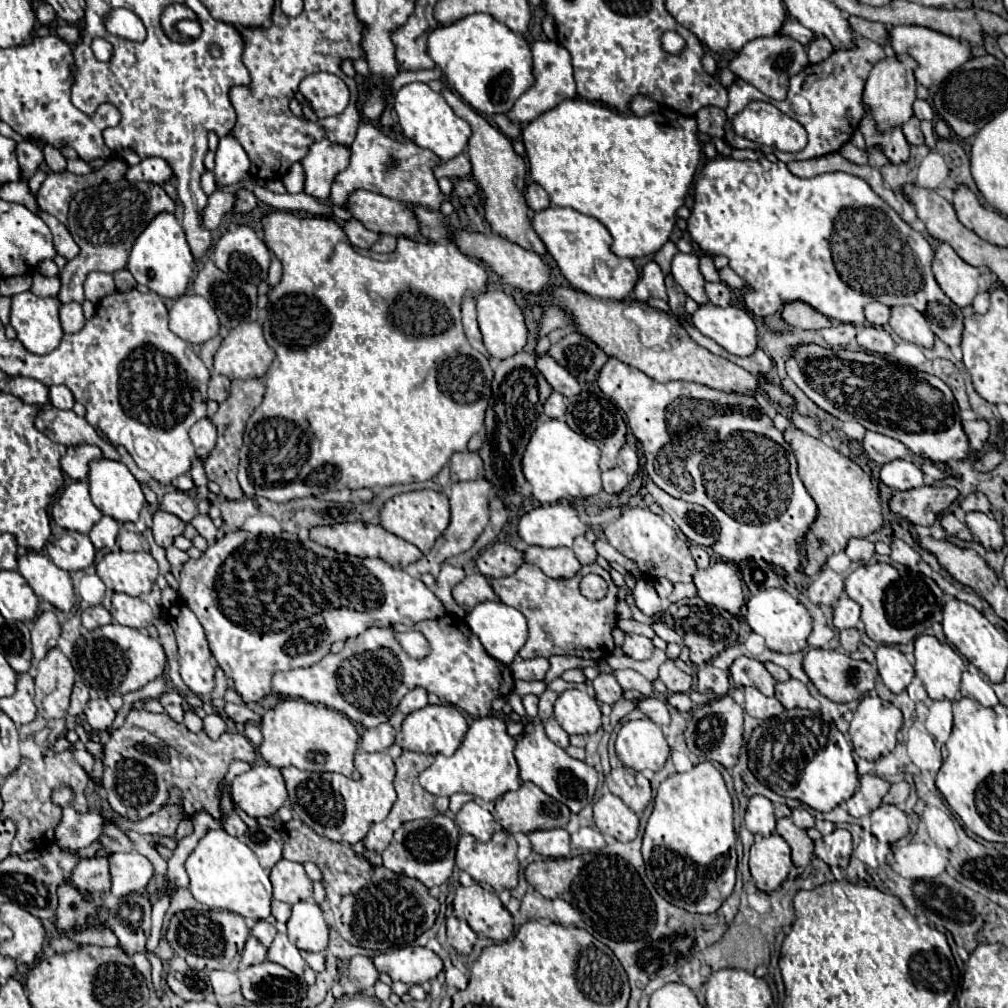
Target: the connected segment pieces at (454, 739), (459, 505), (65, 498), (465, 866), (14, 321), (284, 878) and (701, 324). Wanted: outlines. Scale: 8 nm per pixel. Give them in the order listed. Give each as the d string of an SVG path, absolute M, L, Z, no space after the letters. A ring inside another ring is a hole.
M427 705L405 717L403 727L401 727L399 745L403 749L419 751L419 753L453 755L457 751L457 747L461 745L465 733L467 733L467 719L459 709L455 709L453 705Z
M479 477L475 481L459 481L459 483L451 485L451 497L449 497L451 523L445 529L445 533L437 539L435 547L415 563L419 573L431 573L433 577L437 577L445 559L449 559L453 555L459 555L459 553L463 553L463 551L473 547L477 537L487 527L487 521L489 521L489 515L491 515L491 511L489 511L489 495L491 493L493 493L491 481L487 481L485 477Z
M75 481L61 491L59 501L51 509L51 517L63 529L89 533L103 513L91 501L89 485L85 481Z
M497 831L493 837L483 843L477 841L475 837L463 833L459 837L457 845L457 857L455 865L463 871L467 871L477 883L493 887L497 893L503 889L513 889L517 885L517 873L519 873L519 861L517 861L517 841L509 831Z
M31 291L11 297L11 325L17 331L17 339L25 345L27 351L45 355L59 345L63 337L63 329L59 325L59 307L59 297L37 297Z
M281 859L271 869L271 883L273 883L273 897L285 903L299 903L313 897L313 881L307 877L301 863Z
M701 305L693 315L693 325L709 339L733 355L751 355L757 347L757 329L747 311L739 307Z

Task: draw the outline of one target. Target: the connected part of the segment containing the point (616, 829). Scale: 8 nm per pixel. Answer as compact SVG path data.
M605 793L593 805L593 819L603 835L611 835L621 843L629 843L637 837L639 817L613 793Z

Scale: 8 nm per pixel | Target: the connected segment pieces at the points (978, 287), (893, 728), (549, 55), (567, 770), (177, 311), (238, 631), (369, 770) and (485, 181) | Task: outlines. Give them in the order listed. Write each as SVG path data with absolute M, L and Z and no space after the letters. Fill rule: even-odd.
M941 243L935 251L933 275L943 293L959 307L971 305L977 293L995 283L995 275L987 267L971 267L947 243Z
M877 695L861 699L853 713L849 735L853 751L863 759L877 759L897 745L897 733L903 727L903 713Z
M543 39L535 41L531 49L533 49L533 79L535 79L535 83L507 111L507 117L513 123L529 123L543 111L559 105L565 99L573 99L577 95L571 55L567 53L567 49L563 49L563 45L559 45L557 41L543 41Z
M547 689L541 695L539 715L525 723L525 731L517 739L515 759L517 759L517 765L519 765L519 777L523 781L535 783L539 789L549 793L557 801L565 803L571 809L571 813L579 813L583 807L587 807L593 801L593 795L595 795L595 789L597 789L597 771L593 767L589 767L585 761L577 761L577 759L569 757L559 745L555 745L545 735L543 723L545 723L545 719L549 719L553 715L553 703L557 701L557 697L559 695L551 689Z
M185 293L169 309L169 329L181 339L201 345L217 335L219 319L205 297Z
M233 531L233 533L225 533L221 539L217 539L211 547L207 547L207 551L199 557L199 559L189 559L179 575L179 593L185 597L187 607L197 615L199 623L205 629L207 641L209 641L209 649L213 653L213 657L217 659L219 667L223 669L223 673L233 679L235 689L239 691L239 695L243 697L245 703L253 703L253 701L261 701L263 697L267 697L271 693L271 677L279 671L287 671L293 667L311 667L317 661L321 661L327 653L331 643L335 641L345 641L349 637L357 637L359 633L363 633L369 627L389 627L395 623L403 623L403 625L415 625L419 621L425 619L435 619L441 617L445 613L443 603L425 587L425 583L421 579L415 579L411 575L407 575L403 569L395 569L389 563L385 563L383 559L361 559L361 557L353 557L353 555L345 555L345 553L337 553L335 549L323 547L311 539L307 541L299 541L297 535L291 533L281 533L279 537L267 537L267 535L253 535L247 531Z
M357 753L355 767L361 773L361 779L349 779L341 773L313 773L301 771L297 767L281 769L283 779L289 791L289 803L303 823L307 823L317 835L323 835L337 843L353 845L365 839L373 823L383 821L395 801L395 765L387 753Z
M447 87L441 91L441 95L453 107L453 111L471 125L473 133L469 137L467 151L469 151L469 161L471 161L471 175L473 175L473 179L475 179L475 183L485 199L485 221L501 237L507 237L509 241L515 241L517 245L523 245L523 249L531 249L533 253L539 253L539 257L543 257L549 263L551 257L549 257L543 241L531 229L529 207L525 205L525 197L523 197L525 173L527 173L523 157L513 151L509 137L505 137L499 129L491 127L477 111L473 111L473 107L463 103L459 95L455 95Z

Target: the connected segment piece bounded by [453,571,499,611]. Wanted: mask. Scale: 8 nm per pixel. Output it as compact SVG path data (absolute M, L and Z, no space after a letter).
M479 571L467 575L459 585L455 585L453 589L453 597L455 601L465 607L467 611L471 611L477 603L481 601L497 601L499 597L495 595L495 591L491 589L491 583L487 577L483 577Z

